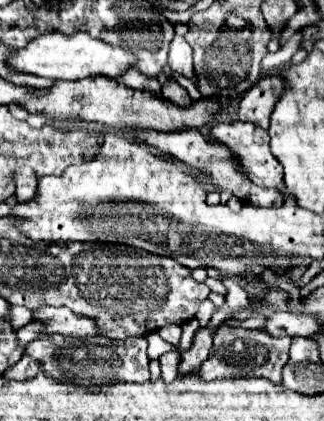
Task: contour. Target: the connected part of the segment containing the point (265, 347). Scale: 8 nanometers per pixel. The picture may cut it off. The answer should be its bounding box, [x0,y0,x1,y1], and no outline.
[200,327,290,383]

